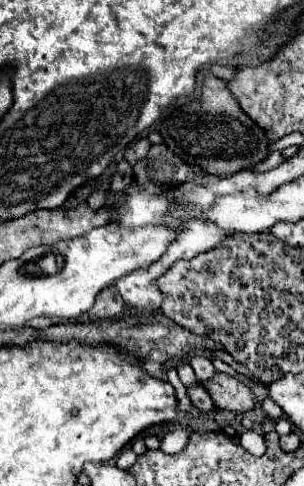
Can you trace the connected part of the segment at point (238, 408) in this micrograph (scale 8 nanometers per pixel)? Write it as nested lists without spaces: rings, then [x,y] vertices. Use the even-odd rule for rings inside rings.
[[[217,372],[209,384],[205,384],[211,398],[215,400],[215,406],[223,410],[233,412],[249,412],[255,408],[255,396],[253,392],[239,382],[237,378],[231,378],[227,374]]]

